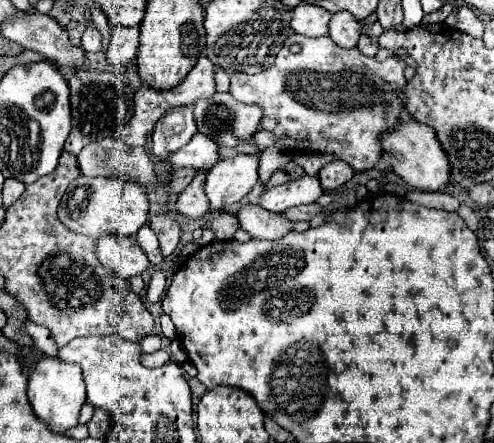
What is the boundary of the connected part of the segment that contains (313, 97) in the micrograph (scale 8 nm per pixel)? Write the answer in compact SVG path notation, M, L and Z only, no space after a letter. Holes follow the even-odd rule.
M292 35L292 37L286 39L286 43L284 43L280 55L276 55L276 63L274 63L268 71L262 71L262 73L256 73L256 75L248 75L248 73L230 73L230 81L232 81L230 93L232 93L240 103L246 103L246 105L260 105L260 107L262 107L264 115L262 115L262 121L260 121L260 129L272 131L272 133L276 135L280 151L288 151L288 153L292 153L292 155L296 155L296 153L332 155L332 157L336 157L336 159L346 161L346 163L348 163L350 167L354 167L356 171L364 171L364 169L374 167L374 165L378 163L378 159L382 157L382 153L384 153L384 151L382 151L382 141L380 141L382 135L384 135L386 131L396 129L398 123L400 123L400 115L402 115L402 111L404 111L404 99L402 99L404 93L402 93L402 89L404 89L406 83L408 83L408 81L406 81L406 75L404 75L406 67L408 67L406 61L400 59L400 57L388 57L386 61L376 61L374 57L362 55L358 47L342 49L342 47L338 47L328 35L324 35L324 37L302 37L302 35ZM294 43L300 43L300 53L292 53L292 45L294 45Z

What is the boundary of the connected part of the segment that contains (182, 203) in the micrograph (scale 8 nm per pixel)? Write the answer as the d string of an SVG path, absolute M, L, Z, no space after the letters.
M198 169L192 183L180 193L178 201L176 201L176 211L186 215L186 217L202 217L210 211L208 207L208 199L204 195L204 171Z

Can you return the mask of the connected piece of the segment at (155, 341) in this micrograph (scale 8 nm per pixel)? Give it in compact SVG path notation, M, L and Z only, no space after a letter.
M150 335L150 337L144 337L142 341L140 341L140 351L142 353L154 353L154 351L158 351L160 349L160 337L158 335Z

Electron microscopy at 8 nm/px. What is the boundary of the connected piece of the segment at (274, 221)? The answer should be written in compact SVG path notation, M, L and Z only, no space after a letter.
M252 203L242 205L236 211L236 219L240 223L240 229L256 239L280 239L282 235L292 231L292 223L288 219L272 211L264 211Z

